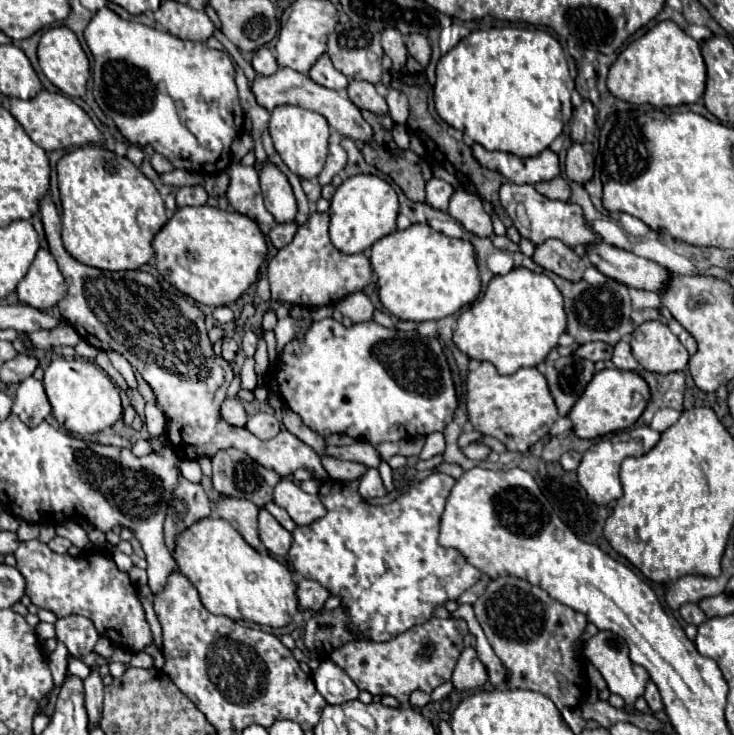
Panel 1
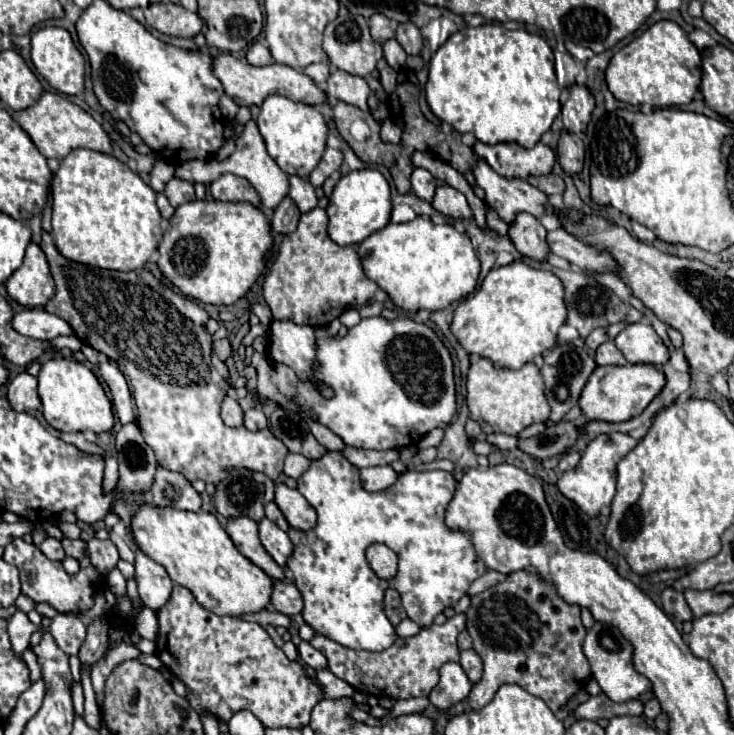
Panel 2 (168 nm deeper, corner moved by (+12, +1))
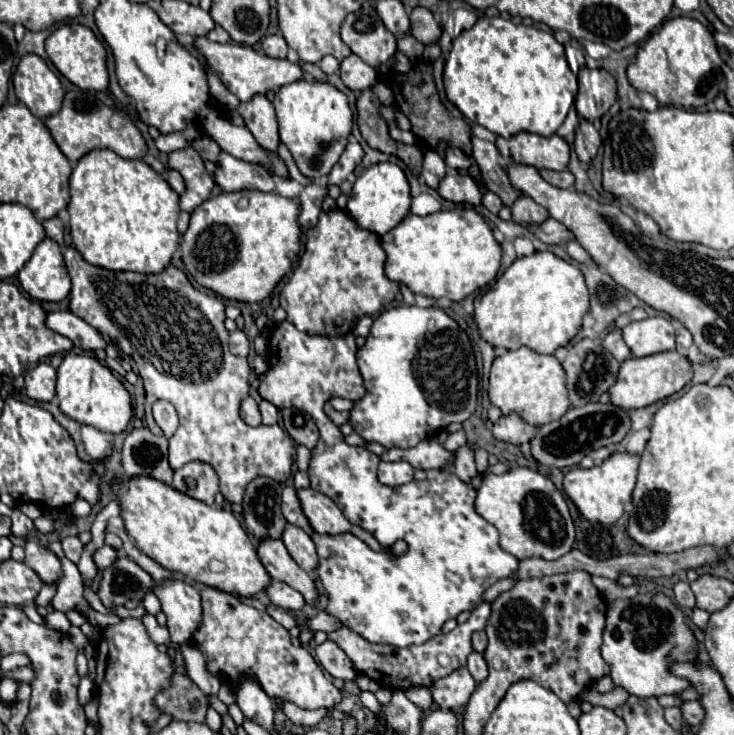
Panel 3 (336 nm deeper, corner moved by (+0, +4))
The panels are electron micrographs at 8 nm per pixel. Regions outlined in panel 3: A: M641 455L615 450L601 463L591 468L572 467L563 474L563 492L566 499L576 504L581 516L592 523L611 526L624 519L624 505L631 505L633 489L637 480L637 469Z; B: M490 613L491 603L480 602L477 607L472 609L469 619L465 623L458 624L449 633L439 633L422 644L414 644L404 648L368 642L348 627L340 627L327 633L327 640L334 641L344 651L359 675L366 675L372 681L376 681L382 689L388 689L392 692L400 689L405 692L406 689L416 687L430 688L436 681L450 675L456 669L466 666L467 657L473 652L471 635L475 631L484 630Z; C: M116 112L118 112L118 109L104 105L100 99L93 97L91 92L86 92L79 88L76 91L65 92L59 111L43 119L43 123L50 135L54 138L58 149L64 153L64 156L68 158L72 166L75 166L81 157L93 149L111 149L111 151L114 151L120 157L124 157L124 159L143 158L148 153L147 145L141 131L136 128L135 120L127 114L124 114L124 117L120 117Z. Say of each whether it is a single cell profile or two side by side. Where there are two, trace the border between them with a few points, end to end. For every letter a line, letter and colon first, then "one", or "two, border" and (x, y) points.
A: one
B: one
C: one

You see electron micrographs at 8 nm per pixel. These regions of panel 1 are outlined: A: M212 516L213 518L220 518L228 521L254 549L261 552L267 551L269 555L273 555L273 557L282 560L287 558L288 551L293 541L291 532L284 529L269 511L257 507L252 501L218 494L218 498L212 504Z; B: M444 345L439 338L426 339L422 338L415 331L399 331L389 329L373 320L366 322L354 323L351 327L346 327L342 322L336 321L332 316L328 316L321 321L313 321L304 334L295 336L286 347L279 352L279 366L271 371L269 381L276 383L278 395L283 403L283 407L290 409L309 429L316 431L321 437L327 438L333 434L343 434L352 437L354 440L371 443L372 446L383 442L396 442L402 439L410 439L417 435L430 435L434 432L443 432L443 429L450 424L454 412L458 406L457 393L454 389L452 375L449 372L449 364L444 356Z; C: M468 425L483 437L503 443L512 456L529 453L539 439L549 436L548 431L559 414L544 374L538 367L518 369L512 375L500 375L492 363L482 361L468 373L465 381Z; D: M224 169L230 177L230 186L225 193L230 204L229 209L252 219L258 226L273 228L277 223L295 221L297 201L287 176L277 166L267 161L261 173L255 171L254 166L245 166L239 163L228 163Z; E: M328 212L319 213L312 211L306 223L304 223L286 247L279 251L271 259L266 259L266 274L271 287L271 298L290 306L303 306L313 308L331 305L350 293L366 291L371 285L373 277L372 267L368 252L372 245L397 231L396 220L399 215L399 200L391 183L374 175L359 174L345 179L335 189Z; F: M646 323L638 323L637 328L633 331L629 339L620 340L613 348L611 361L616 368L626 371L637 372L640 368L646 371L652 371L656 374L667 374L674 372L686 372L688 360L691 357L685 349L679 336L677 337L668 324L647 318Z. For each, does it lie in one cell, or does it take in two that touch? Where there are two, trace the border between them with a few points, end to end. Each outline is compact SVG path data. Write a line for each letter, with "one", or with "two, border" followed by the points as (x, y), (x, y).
A: two, border (259, 508), (256, 517), (257, 533), (259, 541), (266, 550)
B: one
C: one
D: two, border (259, 173), (258, 182), (263, 205), (275, 223)
E: two, border (327, 212), (328, 235), (331, 242), (339, 250), (347, 254), (358, 252), (367, 254)
F: two, border (629, 339), (631, 355), (640, 367)

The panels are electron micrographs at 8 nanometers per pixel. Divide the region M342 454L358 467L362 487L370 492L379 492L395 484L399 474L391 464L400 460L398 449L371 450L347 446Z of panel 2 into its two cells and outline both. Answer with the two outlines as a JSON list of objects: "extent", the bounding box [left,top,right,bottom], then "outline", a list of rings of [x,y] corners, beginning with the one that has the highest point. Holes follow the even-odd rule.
[{"extent":[342,446,400,469],"outline":[[[347,446],[342,450],[342,454],[358,469],[391,465],[400,460],[398,449],[380,451]]]},{"extent":[359,465,399,492],"outline":[[[391,465],[359,469],[362,487],[370,492],[379,492],[395,484],[399,474]]]}]

